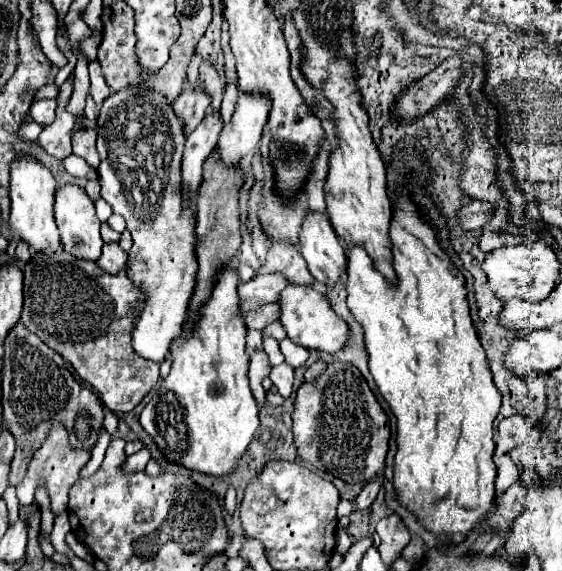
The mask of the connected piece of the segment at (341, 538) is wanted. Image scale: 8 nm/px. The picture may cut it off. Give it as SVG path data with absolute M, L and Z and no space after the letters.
M337 530L336 531L336 547L334 552L339 552L344 554L351 547L352 543L348 537L346 530Z

